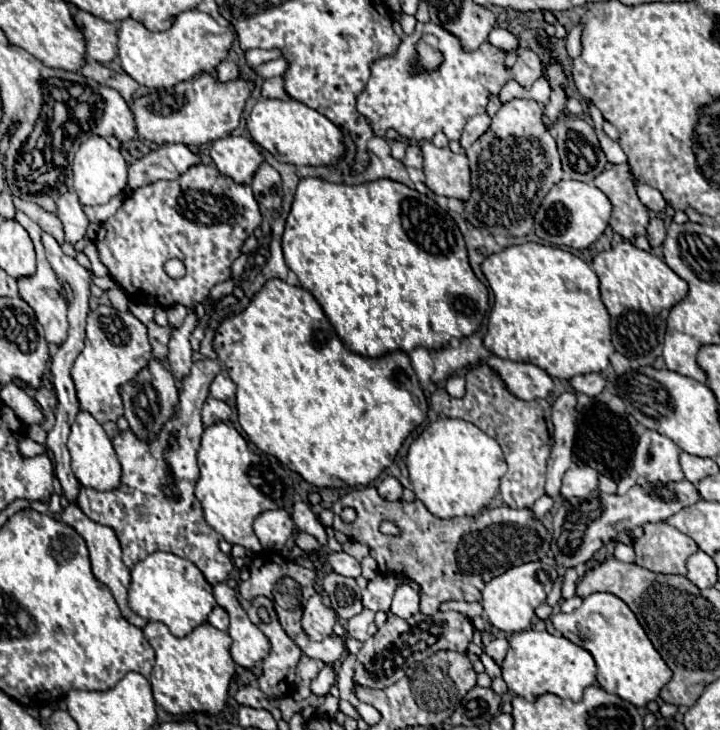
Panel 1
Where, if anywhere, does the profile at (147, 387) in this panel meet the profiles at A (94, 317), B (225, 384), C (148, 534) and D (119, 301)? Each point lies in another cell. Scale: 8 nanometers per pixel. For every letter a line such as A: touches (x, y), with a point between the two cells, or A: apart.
A: touches (126, 381)
B: apart
C: touches (163, 422)
D: apart

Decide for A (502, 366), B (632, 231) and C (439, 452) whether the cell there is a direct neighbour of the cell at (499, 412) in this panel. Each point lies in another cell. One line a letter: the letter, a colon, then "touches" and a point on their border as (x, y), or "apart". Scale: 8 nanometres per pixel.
A: touches (508, 387)
B: apart
C: touches (488, 436)

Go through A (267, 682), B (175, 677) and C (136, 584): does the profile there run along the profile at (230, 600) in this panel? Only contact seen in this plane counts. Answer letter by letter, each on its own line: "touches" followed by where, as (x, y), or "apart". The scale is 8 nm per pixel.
A: touches (259, 631)
B: touches (230, 649)
C: touches (213, 596)

